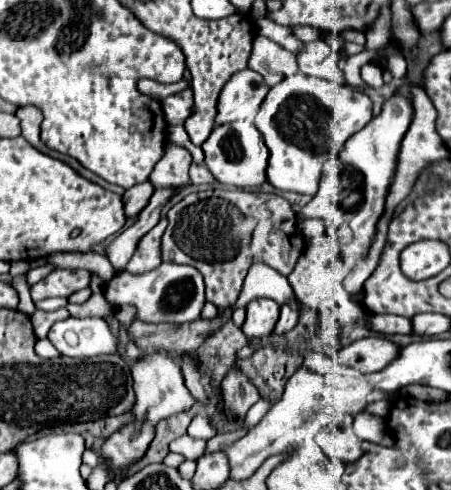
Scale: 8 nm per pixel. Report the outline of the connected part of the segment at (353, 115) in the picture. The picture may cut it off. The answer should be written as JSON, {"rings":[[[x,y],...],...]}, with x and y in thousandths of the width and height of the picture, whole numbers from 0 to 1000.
{"rings":[[[654,149],[601,178],[565,255],[579,267],[596,304],[592,365],[610,386],[650,390],[667,398],[703,394],[712,337],[721,324],[747,316],[765,288],[800,267],[827,243],[823,202],[778,173],[743,173],[721,161]]]}

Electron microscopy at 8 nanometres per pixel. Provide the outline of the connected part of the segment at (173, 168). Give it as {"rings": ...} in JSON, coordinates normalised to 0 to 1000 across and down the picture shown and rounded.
{"rings":[[[375,292],[366,320],[357,320],[357,329],[344,337],[339,353],[330,357],[330,373],[344,386],[406,382],[419,373],[419,337],[424,337],[419,308]]]}

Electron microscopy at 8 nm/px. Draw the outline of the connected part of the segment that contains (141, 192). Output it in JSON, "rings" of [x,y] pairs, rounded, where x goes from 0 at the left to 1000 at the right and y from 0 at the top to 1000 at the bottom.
{"rings":[[[326,369],[313,373],[313,378],[299,378],[290,386],[282,386],[273,394],[277,439],[282,443],[304,443],[322,427],[322,418],[326,418],[326,410],[330,410],[335,398],[339,398],[339,382],[330,382]]]}

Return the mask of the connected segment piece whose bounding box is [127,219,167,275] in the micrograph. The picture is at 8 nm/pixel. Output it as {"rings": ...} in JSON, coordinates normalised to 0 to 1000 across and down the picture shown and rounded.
{"rings":[[[357,447],[304,500],[304,512],[295,516],[290,533],[282,537],[282,553],[295,561],[313,561],[326,553],[339,553],[348,541],[357,541],[357,480],[370,463],[370,447]]]}

